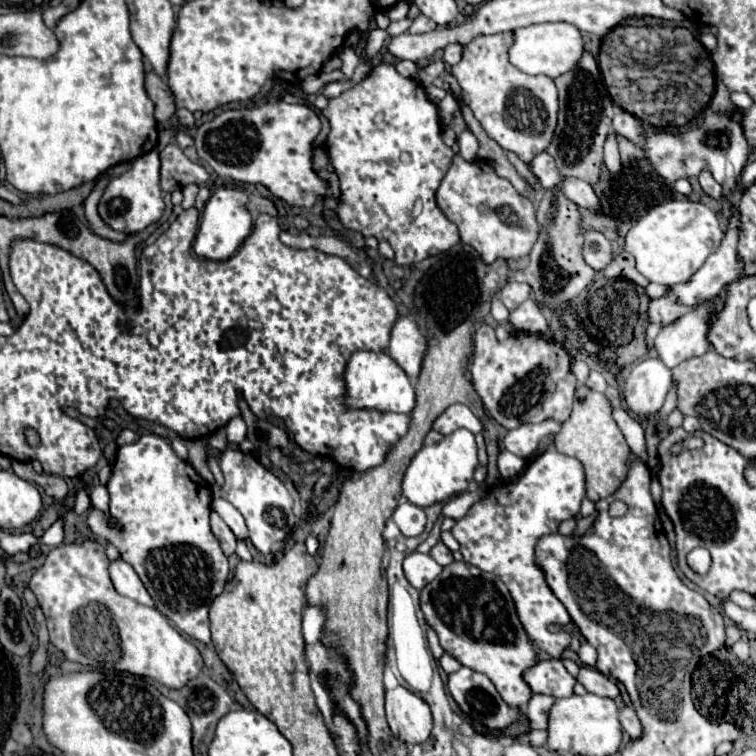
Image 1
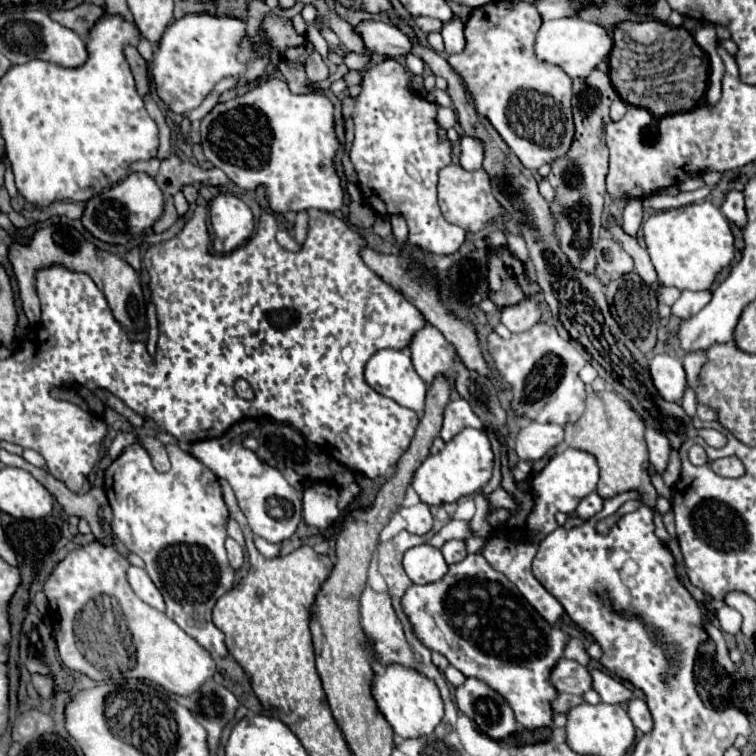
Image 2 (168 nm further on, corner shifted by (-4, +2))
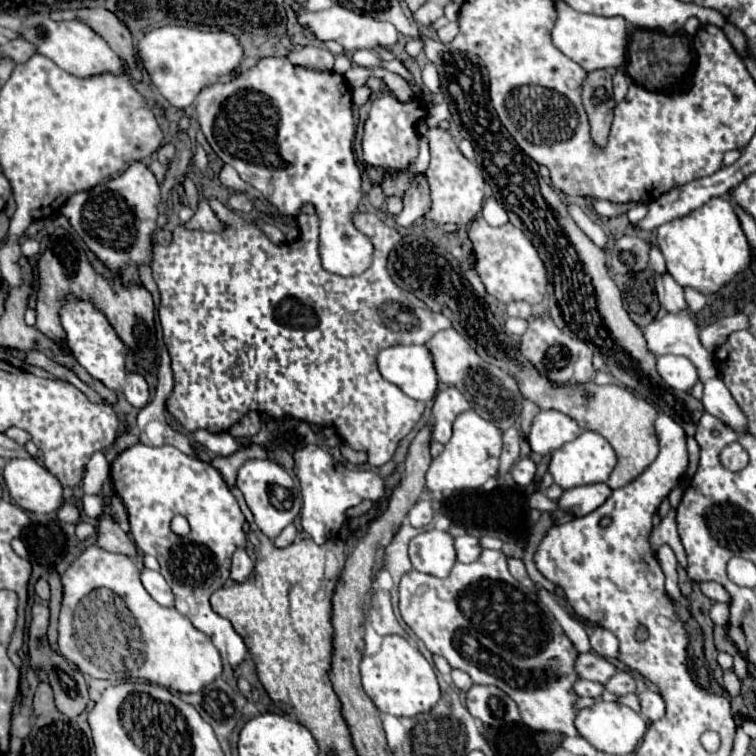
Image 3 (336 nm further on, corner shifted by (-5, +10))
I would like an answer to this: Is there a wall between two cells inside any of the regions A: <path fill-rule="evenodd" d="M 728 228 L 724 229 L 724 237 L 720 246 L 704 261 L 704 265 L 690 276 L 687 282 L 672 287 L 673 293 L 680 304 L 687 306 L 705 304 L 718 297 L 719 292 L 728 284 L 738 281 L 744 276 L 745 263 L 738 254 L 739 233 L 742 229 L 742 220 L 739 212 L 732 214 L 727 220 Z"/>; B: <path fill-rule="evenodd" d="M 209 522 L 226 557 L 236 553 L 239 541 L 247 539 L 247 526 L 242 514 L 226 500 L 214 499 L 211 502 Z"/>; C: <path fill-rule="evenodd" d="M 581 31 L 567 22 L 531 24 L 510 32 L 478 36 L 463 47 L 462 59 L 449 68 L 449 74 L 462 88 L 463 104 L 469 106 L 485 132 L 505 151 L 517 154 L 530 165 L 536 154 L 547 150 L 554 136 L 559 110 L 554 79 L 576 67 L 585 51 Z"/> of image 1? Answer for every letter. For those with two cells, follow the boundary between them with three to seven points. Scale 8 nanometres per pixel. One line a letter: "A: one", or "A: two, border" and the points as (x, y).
A: one
B: two, border (211, 509), (220, 516), (238, 541)
C: two, border (513, 33), (511, 43), (507, 49), (508, 60), (528, 74), (543, 74), (553, 79)

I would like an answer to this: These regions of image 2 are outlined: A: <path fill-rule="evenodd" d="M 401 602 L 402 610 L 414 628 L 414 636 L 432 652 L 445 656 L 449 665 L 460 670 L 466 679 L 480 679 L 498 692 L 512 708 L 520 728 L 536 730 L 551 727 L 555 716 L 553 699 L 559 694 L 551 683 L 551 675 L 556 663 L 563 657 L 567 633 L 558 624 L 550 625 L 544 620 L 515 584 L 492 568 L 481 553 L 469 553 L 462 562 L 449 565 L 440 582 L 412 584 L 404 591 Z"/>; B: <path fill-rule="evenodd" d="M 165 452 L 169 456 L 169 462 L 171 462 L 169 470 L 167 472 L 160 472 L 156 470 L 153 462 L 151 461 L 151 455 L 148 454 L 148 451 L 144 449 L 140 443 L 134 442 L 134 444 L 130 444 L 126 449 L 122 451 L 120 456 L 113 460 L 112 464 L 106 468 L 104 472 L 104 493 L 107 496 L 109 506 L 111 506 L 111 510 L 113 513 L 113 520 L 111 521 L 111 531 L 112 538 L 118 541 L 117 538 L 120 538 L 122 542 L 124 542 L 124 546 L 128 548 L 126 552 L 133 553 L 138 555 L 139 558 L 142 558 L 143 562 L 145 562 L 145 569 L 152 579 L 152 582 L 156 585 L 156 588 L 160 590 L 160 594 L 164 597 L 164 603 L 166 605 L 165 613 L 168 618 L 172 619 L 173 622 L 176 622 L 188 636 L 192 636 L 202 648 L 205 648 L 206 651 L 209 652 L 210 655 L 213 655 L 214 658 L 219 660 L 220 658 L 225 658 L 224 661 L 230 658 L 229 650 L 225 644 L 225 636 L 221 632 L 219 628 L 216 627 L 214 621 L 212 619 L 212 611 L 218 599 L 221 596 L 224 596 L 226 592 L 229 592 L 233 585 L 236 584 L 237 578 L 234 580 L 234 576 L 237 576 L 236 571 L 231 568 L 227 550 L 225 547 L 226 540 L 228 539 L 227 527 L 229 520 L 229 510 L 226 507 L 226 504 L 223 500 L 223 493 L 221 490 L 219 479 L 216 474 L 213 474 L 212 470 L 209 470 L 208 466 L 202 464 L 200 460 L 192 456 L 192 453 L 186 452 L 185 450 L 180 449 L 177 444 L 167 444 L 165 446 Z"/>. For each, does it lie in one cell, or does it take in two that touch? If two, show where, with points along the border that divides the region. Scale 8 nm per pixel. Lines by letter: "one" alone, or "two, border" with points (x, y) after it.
A: one
B: one

